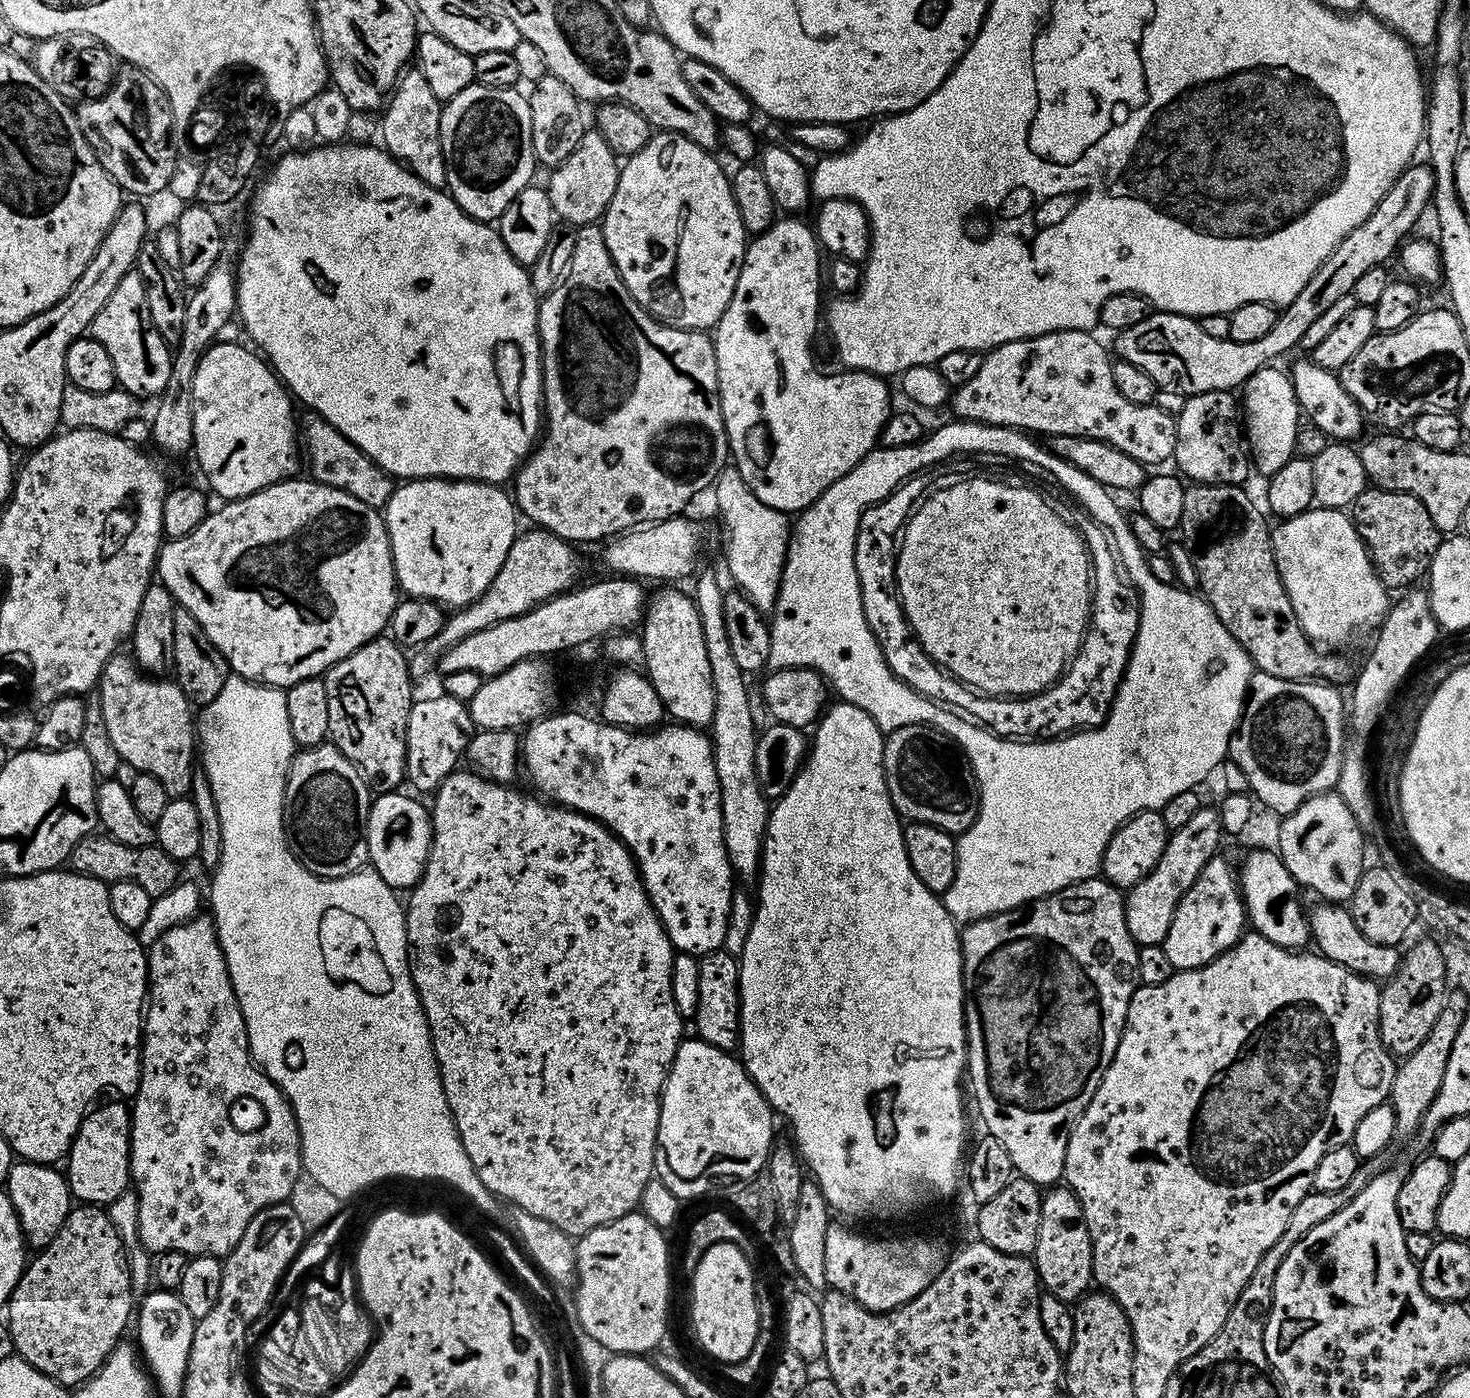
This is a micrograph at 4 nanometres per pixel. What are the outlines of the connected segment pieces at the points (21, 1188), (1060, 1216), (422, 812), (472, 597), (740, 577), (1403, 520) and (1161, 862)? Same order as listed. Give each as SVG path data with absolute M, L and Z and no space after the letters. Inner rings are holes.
M13 1163L8 1172L6 1191L16 1211L20 1223L20 1233L24 1235L29 1249L39 1250L54 1242L54 1234L66 1222L74 1207L74 1197L68 1188L68 1178L59 1167L50 1164Z
M1067 1186L1049 1187L1042 1195L1042 1222L1038 1222L1034 1263L1043 1291L1060 1300L1079 1301L1093 1287L1090 1230L1078 1198Z
M384 790L373 795L372 805L366 818L366 846L368 847L368 864L382 877L393 890L411 890L415 888L424 873L428 861L428 851L432 849L432 817L429 809L415 800L417 797L403 796L400 790Z
M429 478L426 480L410 480L401 483L396 491L392 493L390 502L382 510L384 525L390 538L390 550L394 558L394 570L396 571L396 583L399 591L405 597L415 598L417 600L434 600L441 606L447 606L449 609L457 610L467 607L474 603L482 593L494 582L494 574L502 570L502 562L506 562L506 554L510 554L510 546L518 535L516 528L516 516L518 509L515 499L511 495L504 493L503 487L494 484L485 484L483 480L445 480L443 478Z
M735 466L725 467L714 485L720 516L728 526L728 572L737 589L758 611L771 613L780 595L780 579L788 553L790 520L787 515L767 508L742 482Z
M1369 486L1364 489L1362 494L1358 494L1358 498L1354 498L1350 515L1352 525L1356 527L1362 542L1367 546L1368 557L1371 558L1378 578L1384 583L1385 588L1389 590L1407 589L1409 586L1415 585L1412 583L1419 576L1421 579L1427 573L1430 562L1440 545L1442 533L1438 530L1438 526L1434 526L1434 518L1430 518L1426 506L1422 506L1422 502L1418 502L1418 498L1414 498L1414 494L1402 494L1394 490L1382 490Z
M1202 806L1198 814L1186 822L1186 826L1169 835L1166 850L1162 850L1162 858L1158 858L1158 866L1154 866L1154 870L1150 870L1142 882L1127 889L1124 897L1126 930L1130 930L1130 938L1135 944L1154 946L1164 943L1166 934L1170 934L1170 922L1174 922L1174 910L1178 910L1178 902L1182 902L1186 890L1198 882L1202 870L1221 851L1220 839L1225 839L1225 836L1219 811L1208 806Z

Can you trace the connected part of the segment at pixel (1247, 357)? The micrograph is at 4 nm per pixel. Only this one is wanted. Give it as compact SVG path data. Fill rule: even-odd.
M1415 163L1409 165L1392 181L1390 190L1370 218L1360 223L1318 266L1318 270L1298 290L1298 298L1287 305L1277 315L1270 334L1258 342L1234 342L1233 340L1213 338L1202 331L1199 319L1183 316L1177 312L1153 311L1152 315L1142 318L1138 326L1115 333L1115 355L1126 362L1134 362L1138 370L1146 370L1154 378L1157 389L1176 391L1185 397L1197 396L1203 392L1232 392L1239 389L1259 368L1269 367L1279 356L1284 356L1299 345L1306 329L1328 309L1338 298L1352 295L1352 288L1358 278L1367 270L1385 265L1391 255L1411 235L1410 230L1419 225L1421 214L1432 201L1435 176L1430 165Z

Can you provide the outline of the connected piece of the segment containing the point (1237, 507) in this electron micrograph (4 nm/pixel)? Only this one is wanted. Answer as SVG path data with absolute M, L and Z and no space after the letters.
M1189 483L1185 487L1186 503L1182 506L1182 518L1179 531L1188 539L1188 548L1192 551L1192 568L1196 571L1196 580L1200 583L1199 591L1203 599L1218 614L1222 626L1246 650L1253 665L1259 671L1274 678L1287 680L1318 680L1343 685L1343 680L1351 681L1354 676L1354 664L1344 656L1335 656L1335 651L1321 650L1302 630L1294 606L1290 606L1290 594L1282 586L1278 574L1276 559L1272 553L1272 533L1270 524L1264 521L1256 504L1244 493L1238 484L1198 484Z

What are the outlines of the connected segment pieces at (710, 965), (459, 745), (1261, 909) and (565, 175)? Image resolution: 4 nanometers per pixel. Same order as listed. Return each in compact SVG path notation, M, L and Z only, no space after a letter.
M719 948L699 957L695 1035L718 1050L735 1053L740 1042L740 961Z
M447 694L440 696L428 696L425 700L420 698L413 699L412 709L410 710L410 722L408 723L408 770L406 773L407 783L413 784L417 788L415 791L435 793L436 789L451 772L457 771L459 762L468 751L468 743L472 741L477 726L471 720L471 710L465 701L454 698Z
M1252 848L1238 864L1240 897L1244 900L1246 920L1258 934L1270 938L1283 948L1300 950L1311 941L1306 904L1300 901L1302 888L1283 864L1279 852L1268 848Z
M597 130L585 131L582 142L566 158L566 162L551 169L552 176L546 183L546 191L552 211L560 216L565 225L579 226L581 224L595 224L610 206L610 198L614 198L614 190L618 186L618 178L622 164L615 152L607 145L606 138Z

